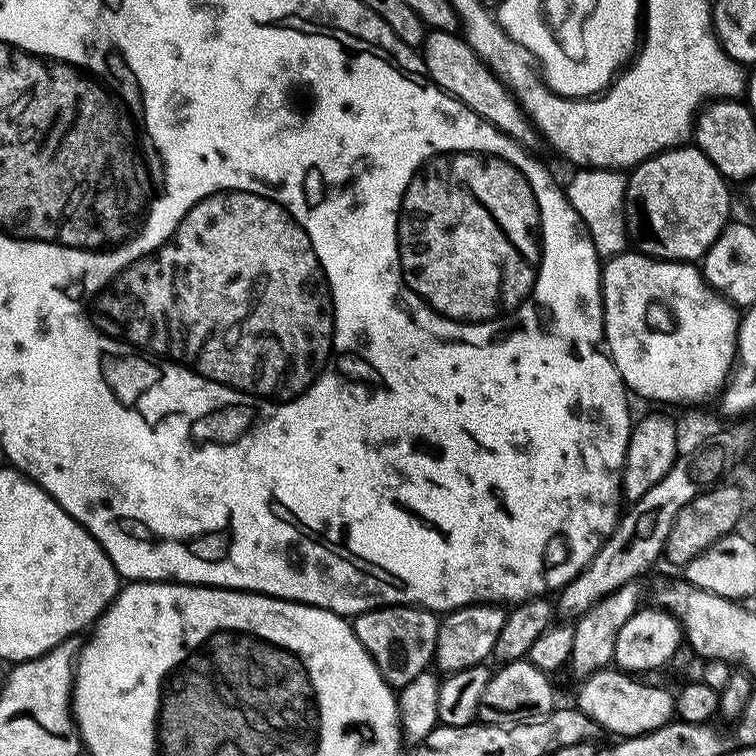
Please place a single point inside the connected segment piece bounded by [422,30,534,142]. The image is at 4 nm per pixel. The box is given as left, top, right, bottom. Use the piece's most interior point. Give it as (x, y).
(453, 65)

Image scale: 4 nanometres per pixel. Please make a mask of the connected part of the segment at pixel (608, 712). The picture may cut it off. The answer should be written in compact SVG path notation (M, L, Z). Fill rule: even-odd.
M609 666L599 669L590 676L583 677L580 693L575 703L581 712L591 716L592 721L601 729L613 732L613 737L627 738L641 736L643 732L653 732L669 723L674 716L674 696L664 688L655 688L652 684L643 684L640 680L631 680L629 673Z

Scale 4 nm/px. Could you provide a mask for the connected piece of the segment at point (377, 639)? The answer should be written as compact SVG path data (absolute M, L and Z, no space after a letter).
M385 606L371 608L355 617L356 636L372 655L384 679L393 686L402 686L410 678L418 678L433 663L436 635L440 629L435 611L419 606Z

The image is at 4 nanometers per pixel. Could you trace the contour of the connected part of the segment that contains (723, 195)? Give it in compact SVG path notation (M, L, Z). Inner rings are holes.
M677 146L647 160L641 160L631 169L627 177L628 195L632 201L640 200L648 218L648 228L656 235L656 244L662 248L663 259L677 262L696 262L708 252L708 247L717 240L729 223L728 217L728 187L729 181L710 162L710 158L695 146Z

